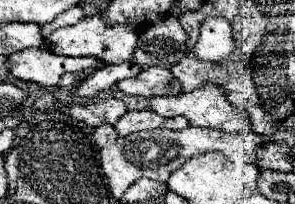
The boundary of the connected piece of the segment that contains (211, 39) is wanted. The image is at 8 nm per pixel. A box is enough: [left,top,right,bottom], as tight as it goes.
[192,17,236,61]

